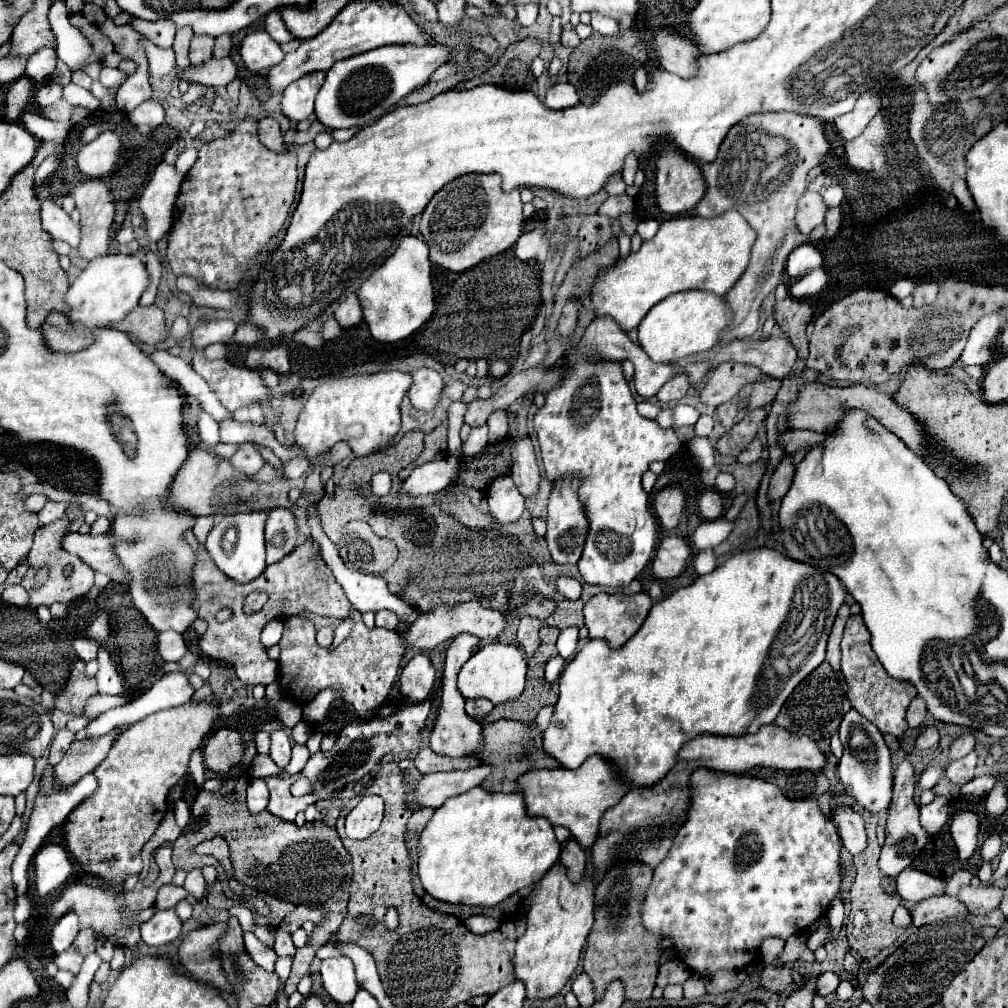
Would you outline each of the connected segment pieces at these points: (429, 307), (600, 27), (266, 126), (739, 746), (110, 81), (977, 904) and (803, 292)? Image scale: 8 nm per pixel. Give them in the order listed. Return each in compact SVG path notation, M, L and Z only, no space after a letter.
M404 237L400 247L384 265L380 265L358 289L364 309L364 321L378 341L400 341L414 333L434 313L434 289L430 281L428 245L418 237Z
M591 12L590 16L593 30L605 36L617 36L619 34L619 26L614 19L597 12Z
M264 117L258 121L258 137L260 137L262 145L266 145L268 149L272 149L276 153L288 151L288 147L284 145L282 133L280 133L280 125L272 117Z
M766 725L756 735L744 737L714 737L700 735L684 745L680 751L680 759L684 761L702 761L710 769L726 771L726 773L746 773L752 767L772 767L772 769L824 769L826 755L820 751L818 743L808 735L794 735L778 725Z
M102 67L100 71L100 83L104 87L112 87L112 85L122 85L128 77L124 73L120 73L118 69L112 69L112 67Z
M962 887L958 893L958 899L976 915L988 915L990 911L998 909L1000 901L1004 897L1004 891L998 887Z
M812 269L802 279L798 279L796 283L790 285L790 295L798 297L798 299L800 297L812 297L812 295L820 293L828 285L828 281L830 281L830 277L826 275L826 271Z

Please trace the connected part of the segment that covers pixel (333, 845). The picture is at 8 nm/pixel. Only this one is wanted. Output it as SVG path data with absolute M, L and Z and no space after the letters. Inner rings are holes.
M222 727L208 737L204 747L204 764L213 772L220 773L224 777L224 783L222 789L218 789L216 793L200 793L196 797L194 807L200 809L198 819L202 819L202 825L196 831L186 831L172 847L174 855L178 855L178 849L188 851L196 843L220 835L222 839L226 839L230 847L230 861L234 867L234 879L238 883L264 891L270 897L290 901L294 905L324 907L328 911L326 919L308 937L308 943L300 947L294 955L292 973L284 987L284 995L290 997L296 991L298 981L310 973L310 963L316 957L316 951L322 945L326 945L332 933L338 931L340 923L348 913L346 903L350 897L352 859L344 849L334 827L328 827L318 821L298 827L296 823L286 823L270 815L268 811L250 815L246 807L248 775L230 777L232 767L240 763L242 755L244 755L244 743L238 731Z

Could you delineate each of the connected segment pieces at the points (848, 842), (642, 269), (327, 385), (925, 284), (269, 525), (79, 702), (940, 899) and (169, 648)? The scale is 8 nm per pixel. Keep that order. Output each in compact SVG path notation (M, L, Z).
M838 807L838 809L834 809L834 821L838 825L844 847L852 855L858 855L868 847L864 819L860 813L856 813L854 809L848 809L848 807Z
M724 211L718 217L676 217L660 225L654 239L644 241L638 253L620 259L612 269L602 271L592 289L596 315L610 315L624 331L640 325L642 317L664 297L690 289L706 289L724 297L742 277L750 261L756 231L738 215Z
M380 371L374 375L354 375L354 377L336 377L336 379L326 379L322 385L314 389L310 399L306 401L298 423L296 423L296 445L312 459L320 453L326 453L332 449L338 441L346 441L352 447L354 457L368 457L372 453L378 453L388 441L400 431L400 401L410 389L412 377L410 373L402 371Z
M922 281L920 285L916 285L912 297L914 297L914 305L922 307L922 305L930 305L936 299L938 293L938 285L934 281Z
M276 507L266 521L266 563L272 565L286 557L296 545L296 517L290 509Z
M78 661L74 665L66 689L60 695L56 695L56 709L80 715L86 707L86 701L98 693L94 677L86 677L84 669L86 669L84 661Z
M936 895L932 899L926 899L926 901L920 901L916 903L912 909L912 923L916 927L922 927L922 925L928 925L928 923L934 923L934 921L942 921L946 917L956 917L958 913L960 915L966 915L968 909L954 897L948 897L948 895Z
M175 631L158 633L156 647L164 661L180 661L188 650L184 636Z

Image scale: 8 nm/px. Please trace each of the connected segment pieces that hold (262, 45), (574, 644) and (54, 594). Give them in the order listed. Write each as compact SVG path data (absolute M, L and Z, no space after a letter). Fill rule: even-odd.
M266 31L248 33L240 43L240 55L250 71L270 69L284 57L280 45Z
M570 627L570 629L564 629L558 637L558 653L564 657L564 659L570 659L574 657L576 649L578 649L578 629L576 627Z
M62 517L62 519L58 519L58 521L50 523L50 525L40 527L36 531L36 535L34 535L34 545L32 545L32 549L28 553L30 569L26 571L26 575L24 575L21 582L22 587L28 591L28 605L30 607L40 607L40 605L50 607L56 601L70 605L72 601L84 597L90 591L92 583L94 583L94 571L90 567L86 567L86 563L82 563L78 557L68 555L66 551L60 549L60 539L68 531L68 523L70 521L66 517ZM42 565L50 567L50 577L48 577L48 581L44 585L38 585L34 575L36 575L36 569L40 569Z

